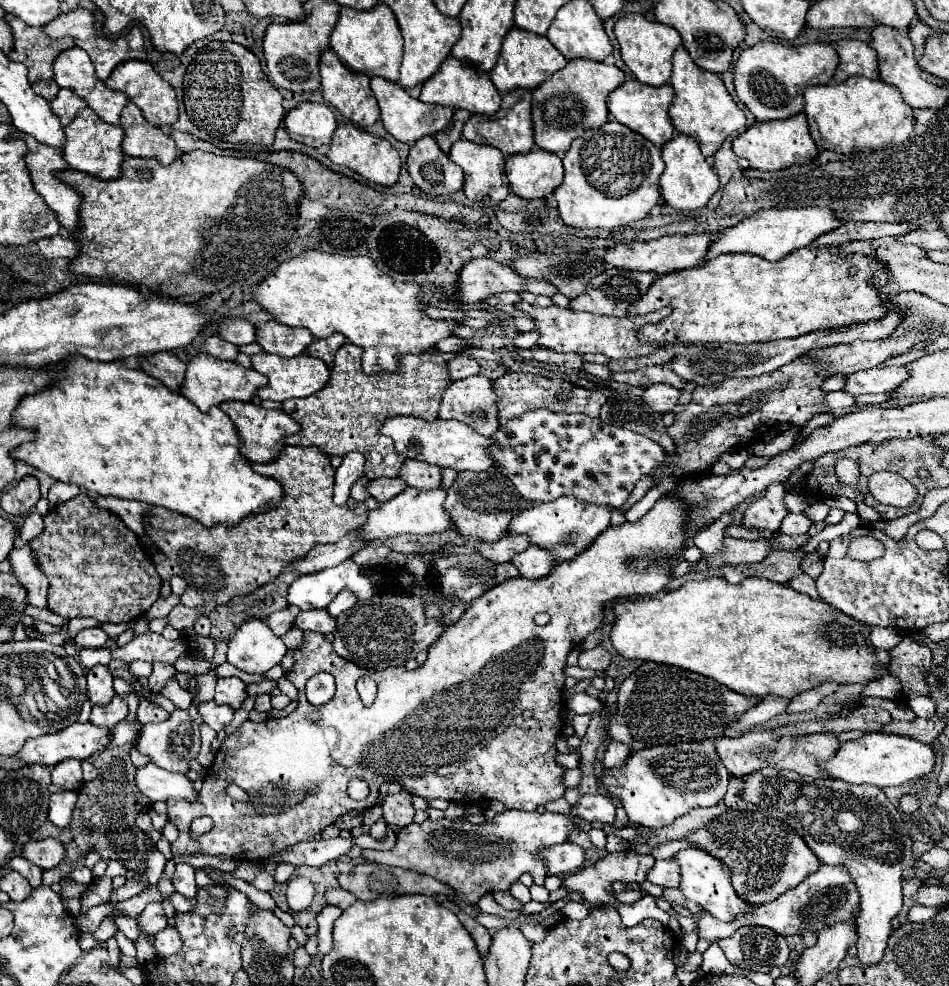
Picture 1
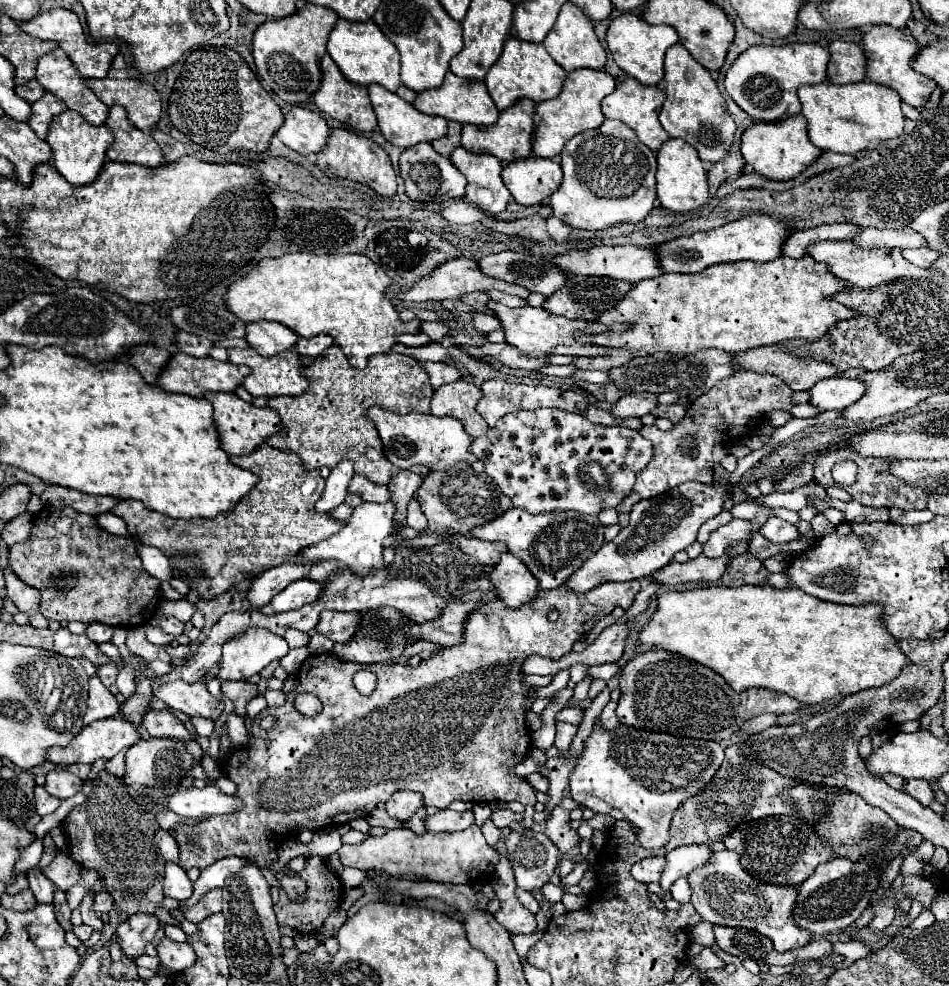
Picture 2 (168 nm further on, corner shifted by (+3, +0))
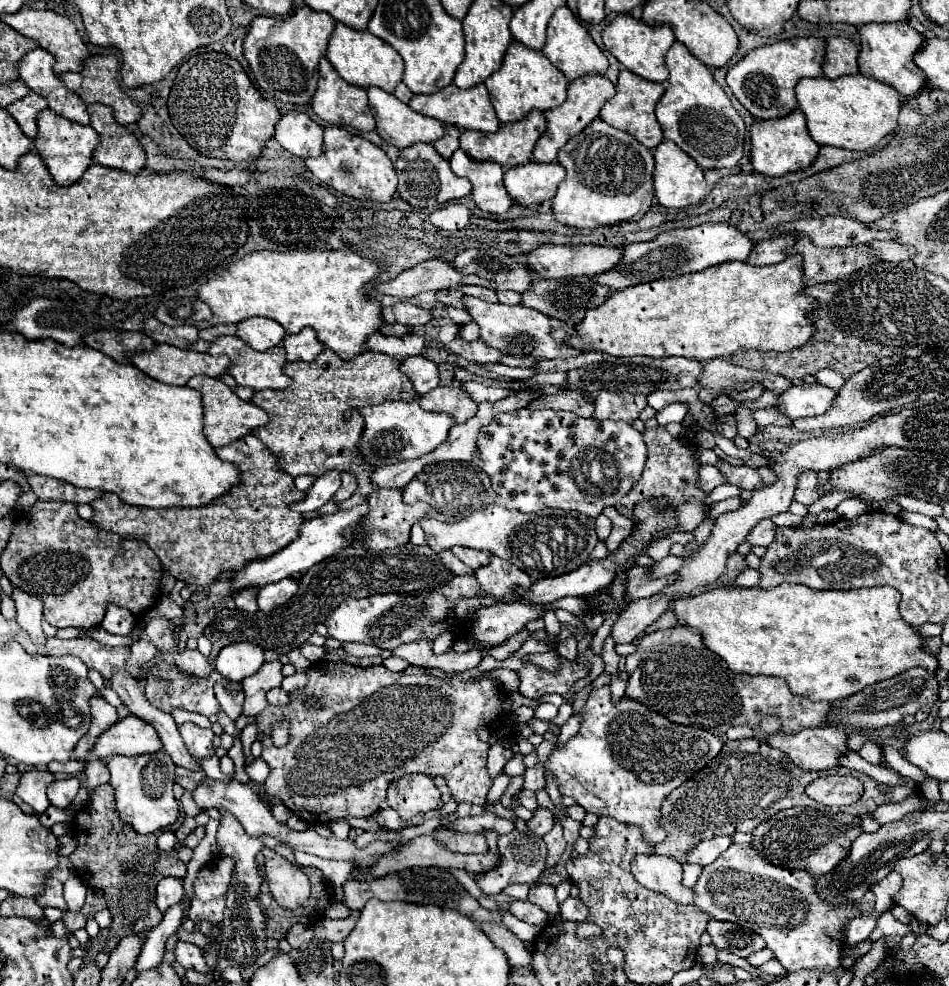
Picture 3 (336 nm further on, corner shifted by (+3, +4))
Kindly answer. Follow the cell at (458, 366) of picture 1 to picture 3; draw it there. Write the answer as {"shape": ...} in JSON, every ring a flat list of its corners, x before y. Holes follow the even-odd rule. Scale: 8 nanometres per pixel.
{"shape":[[407,357,401,361,401,373,409,377,417,395,425,395,439,385,437,365,425,357]]}

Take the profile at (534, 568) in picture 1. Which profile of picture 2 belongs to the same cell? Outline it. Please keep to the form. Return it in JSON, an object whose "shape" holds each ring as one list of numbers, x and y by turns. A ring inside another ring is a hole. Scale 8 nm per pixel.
{"shape":[[503,553,501,561,491,571,489,579,495,583,495,593,509,605,521,607,537,595,537,577,525,569,523,561,517,561,513,553]]}

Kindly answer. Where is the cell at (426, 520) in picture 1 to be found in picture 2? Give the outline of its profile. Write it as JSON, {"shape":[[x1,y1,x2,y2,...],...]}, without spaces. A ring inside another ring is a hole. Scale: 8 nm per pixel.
{"shape":[[387,501,387,503,367,503,367,505,355,507,355,511,349,517,347,525,339,533,331,535,329,539,325,539,321,543,309,545,307,549,301,551,303,561,319,562,328,559,339,559,339,561,347,563,351,573,357,575,357,577,367,577,371,571,384,569,383,539,387,535,391,535,393,529,399,529,399,525,395,523,393,515,395,515,393,501]]}

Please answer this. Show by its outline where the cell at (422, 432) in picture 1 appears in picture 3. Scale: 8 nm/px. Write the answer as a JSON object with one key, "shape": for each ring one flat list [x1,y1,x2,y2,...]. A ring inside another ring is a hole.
{"shape":[[387,401,381,405,369,405,357,409,363,417,363,433,357,443,357,453,365,465,383,467,407,459,417,459,437,449,449,435,453,417,447,413,427,413,417,401]]}

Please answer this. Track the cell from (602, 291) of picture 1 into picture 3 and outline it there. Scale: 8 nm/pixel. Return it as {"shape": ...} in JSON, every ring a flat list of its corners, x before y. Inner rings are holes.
{"shape":[[565,277,565,279,533,279,533,285,521,295,521,305,541,311,547,317,559,319,567,325,577,325,587,309,599,307,609,295,607,287,591,283,589,277]]}

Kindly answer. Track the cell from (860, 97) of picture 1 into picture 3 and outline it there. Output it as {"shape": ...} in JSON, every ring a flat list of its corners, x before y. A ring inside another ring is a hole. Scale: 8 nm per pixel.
{"shape":[[861,73,837,79,801,79,795,87,801,111,807,117,809,135,819,145,833,145,841,149,871,149,885,135,897,127,899,93,893,87,869,79]]}

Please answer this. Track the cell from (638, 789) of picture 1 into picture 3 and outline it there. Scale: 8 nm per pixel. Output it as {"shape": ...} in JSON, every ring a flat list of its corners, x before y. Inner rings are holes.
{"shape":[[609,685,599,689,591,689,585,707,581,709,581,729,575,737,571,737,565,745,555,747,549,759,543,763,545,773,555,777,555,783,563,795,573,797,587,813,607,815,621,823,633,823,643,831,643,837,659,843,665,839,665,829,659,823,661,819,661,803,663,799,679,787,683,781,701,771,719,751,723,743,719,737,705,729,693,729,687,725,677,725,651,709,645,709,639,701,629,701,629,697,621,697,617,703,611,701]]}

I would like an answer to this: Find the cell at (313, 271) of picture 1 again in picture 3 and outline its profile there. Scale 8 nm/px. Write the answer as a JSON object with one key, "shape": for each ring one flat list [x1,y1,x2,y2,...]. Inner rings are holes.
{"shape":[[310,249,289,250,284,252,253,251,245,255,243,259,235,261,225,269,225,273,219,273,217,277,211,277,209,281,201,283,197,289,197,297,205,301,211,307,211,321,205,321,201,325,195,325,197,329,217,323,239,323,249,317,267,317,277,321,287,333,299,333,303,327,311,327,317,333,317,339,333,349,341,359,349,361,351,357,363,353,363,345,367,337,377,331,383,323,381,319,381,305,375,299,367,299,363,293,363,285,369,279,377,277,377,265,373,261,367,261,365,257,357,253,343,253,340,250]]}

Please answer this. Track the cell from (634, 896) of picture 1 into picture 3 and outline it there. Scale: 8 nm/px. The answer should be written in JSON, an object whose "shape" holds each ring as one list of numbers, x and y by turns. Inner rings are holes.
{"shape":[[535,885,529,891,529,901,539,905,543,911,547,911,549,915,553,915,557,909,557,899,555,899,555,887,551,885]]}

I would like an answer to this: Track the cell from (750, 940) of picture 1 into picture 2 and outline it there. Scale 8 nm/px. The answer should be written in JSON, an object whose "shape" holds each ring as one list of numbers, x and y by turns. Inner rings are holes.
{"shape":[[713,927,717,945,739,959,755,959,759,963,765,961,767,953,773,951,773,943,769,937,741,927]]}

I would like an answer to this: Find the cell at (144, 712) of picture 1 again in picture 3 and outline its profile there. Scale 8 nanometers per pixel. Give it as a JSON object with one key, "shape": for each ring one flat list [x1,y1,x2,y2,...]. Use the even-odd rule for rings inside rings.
{"shape":[[185,723,179,727,179,733,189,749,189,753,203,761,207,757,215,755,215,747,213,747,213,731,211,729,201,729,195,723]]}

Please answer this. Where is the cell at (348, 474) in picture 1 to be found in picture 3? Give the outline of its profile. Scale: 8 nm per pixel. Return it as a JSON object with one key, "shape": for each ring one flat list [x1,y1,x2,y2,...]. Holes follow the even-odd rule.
{"shape":[[327,471,325,475,317,477,315,483,307,489,305,499,299,501,299,503,293,503,291,509,299,511,299,513,317,511,321,505,331,501,331,497,335,495,335,491,339,487,341,487,341,473,339,471]]}

